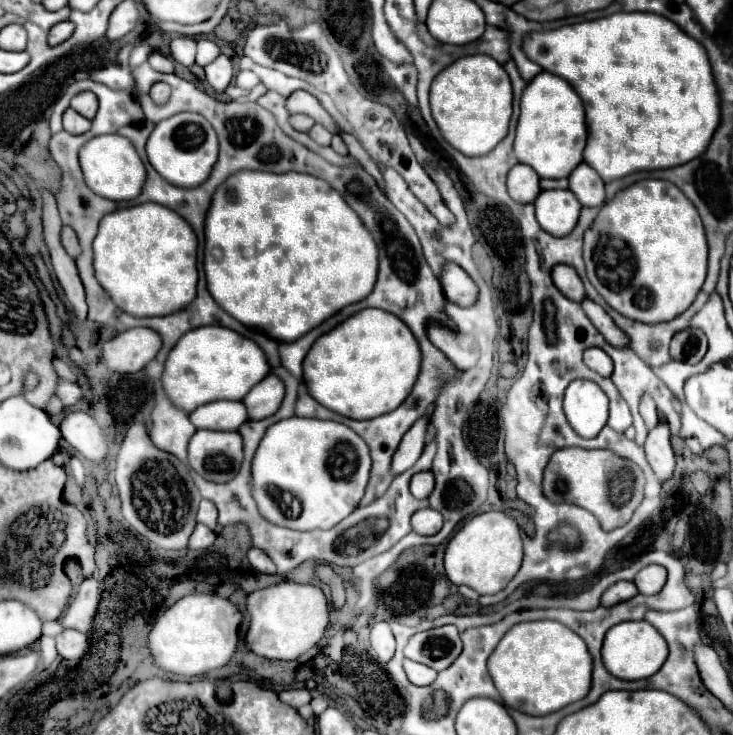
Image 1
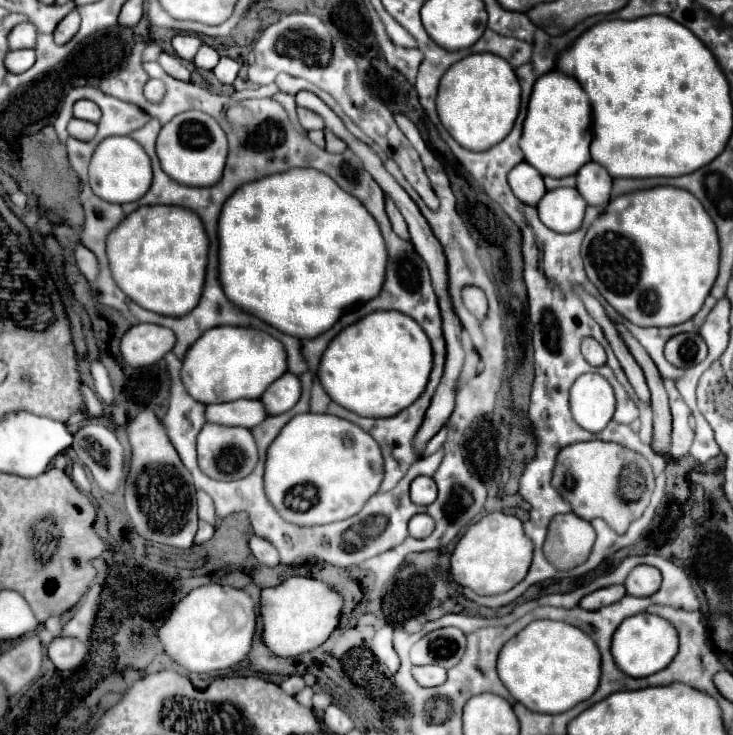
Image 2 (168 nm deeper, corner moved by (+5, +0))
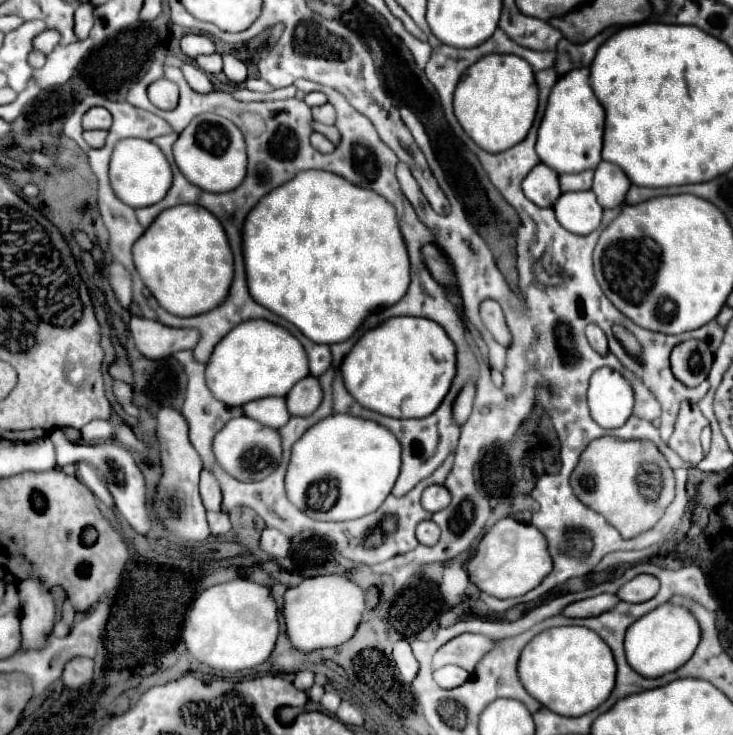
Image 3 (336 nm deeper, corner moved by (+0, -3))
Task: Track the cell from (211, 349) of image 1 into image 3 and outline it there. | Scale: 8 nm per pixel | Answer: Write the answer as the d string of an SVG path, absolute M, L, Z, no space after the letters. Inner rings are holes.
M253 319L239 323L215 345L207 361L205 381L217 401L239 407L261 397L285 397L289 389L307 375L309 367L303 345L283 327Z

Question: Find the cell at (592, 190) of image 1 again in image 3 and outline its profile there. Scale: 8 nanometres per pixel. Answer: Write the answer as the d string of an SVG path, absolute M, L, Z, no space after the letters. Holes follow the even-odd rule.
M601 161L595 169L591 191L597 195L601 207L611 209L611 207L619 207L623 203L623 197L625 197L629 185L631 185L631 181L617 165Z

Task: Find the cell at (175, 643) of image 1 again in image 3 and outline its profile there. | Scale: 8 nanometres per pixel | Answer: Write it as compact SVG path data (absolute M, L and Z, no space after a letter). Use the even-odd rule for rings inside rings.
M247 579L221 583L199 593L181 625L181 641L187 651L201 663L217 671L243 671L263 663L275 645L279 633L277 603L269 587L257 585Z

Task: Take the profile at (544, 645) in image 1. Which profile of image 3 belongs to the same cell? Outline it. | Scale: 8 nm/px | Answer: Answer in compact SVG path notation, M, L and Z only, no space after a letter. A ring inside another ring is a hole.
M551 627L521 651L517 675L525 691L557 715L585 715L599 707L615 685L615 661L605 641L587 627Z

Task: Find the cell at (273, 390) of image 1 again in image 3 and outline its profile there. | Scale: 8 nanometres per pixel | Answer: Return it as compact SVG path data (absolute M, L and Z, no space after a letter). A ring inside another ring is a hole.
M307 377L301 379L293 385L291 393L285 397L287 401L287 409L291 415L309 415L313 413L319 403L321 403L321 395L319 395L319 381L315 377Z

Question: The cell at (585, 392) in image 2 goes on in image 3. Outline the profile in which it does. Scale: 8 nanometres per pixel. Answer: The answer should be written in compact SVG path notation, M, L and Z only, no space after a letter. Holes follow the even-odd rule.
M603 367L591 375L587 405L599 427L621 427L633 409L633 389L617 371Z

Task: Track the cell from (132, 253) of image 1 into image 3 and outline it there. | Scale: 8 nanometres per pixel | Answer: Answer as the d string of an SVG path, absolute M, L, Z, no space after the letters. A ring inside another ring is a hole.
M175 205L171 209L165 209L145 229L143 237L135 241L135 249L131 251L133 251L135 269L139 269L143 285L151 291L151 295L167 313L177 317L193 317L207 313L225 301L233 277L233 253L229 249L227 235L219 219L201 205Z

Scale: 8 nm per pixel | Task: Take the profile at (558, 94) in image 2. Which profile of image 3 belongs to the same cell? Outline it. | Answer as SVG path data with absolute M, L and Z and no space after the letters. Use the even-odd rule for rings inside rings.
M579 67L559 77L549 93L547 107L537 131L535 151L541 163L551 167L559 175L581 173L583 169L595 169L601 163L603 121L605 121L605 111L589 85L589 69Z

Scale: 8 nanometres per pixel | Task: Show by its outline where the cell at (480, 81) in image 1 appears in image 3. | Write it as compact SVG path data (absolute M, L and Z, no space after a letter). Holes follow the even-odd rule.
M485 55L463 73L453 93L453 111L463 131L485 151L499 153L523 141L537 111L533 69L517 55Z

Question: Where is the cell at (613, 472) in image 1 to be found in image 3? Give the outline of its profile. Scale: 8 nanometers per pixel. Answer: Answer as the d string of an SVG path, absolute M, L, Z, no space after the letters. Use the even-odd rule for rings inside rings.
M601 437L591 441L581 453L577 469L571 473L571 489L581 503L601 513L623 539L631 539L659 521L675 497L675 479L653 443Z

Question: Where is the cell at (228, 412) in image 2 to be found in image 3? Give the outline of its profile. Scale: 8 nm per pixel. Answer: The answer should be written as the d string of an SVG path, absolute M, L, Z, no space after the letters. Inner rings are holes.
M263 397L259 401L249 401L241 407L245 417L251 417L259 421L261 425L267 425L271 429L279 429L289 421L289 411L285 407L283 397Z

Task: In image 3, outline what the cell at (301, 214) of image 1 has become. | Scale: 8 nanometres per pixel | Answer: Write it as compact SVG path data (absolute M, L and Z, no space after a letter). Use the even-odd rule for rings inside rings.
M317 169L301 171L251 209L243 221L243 261L251 297L293 323L313 343L325 345L349 339L375 307L395 305L409 285L409 257L395 209L381 195Z

